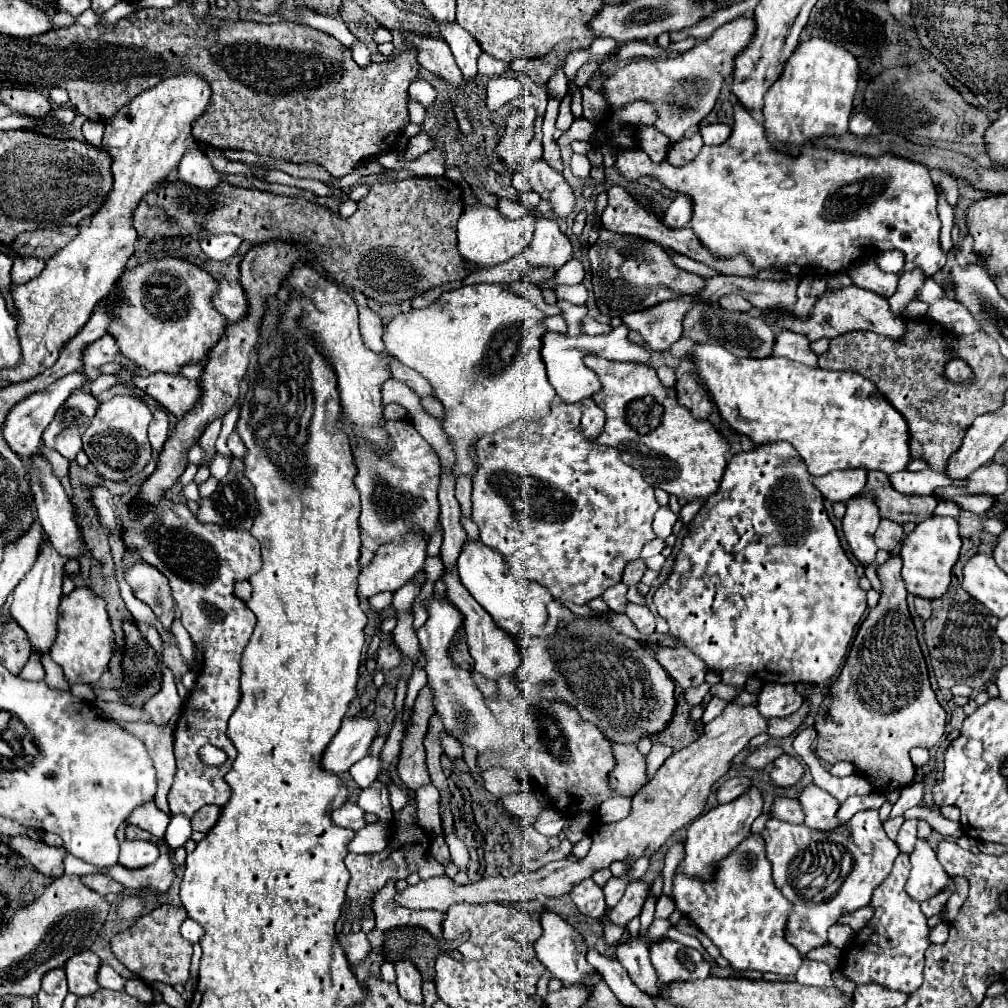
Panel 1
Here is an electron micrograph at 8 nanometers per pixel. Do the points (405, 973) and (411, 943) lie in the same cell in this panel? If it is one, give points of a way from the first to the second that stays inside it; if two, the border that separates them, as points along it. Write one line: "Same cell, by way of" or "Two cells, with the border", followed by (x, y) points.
Two cells, with the border (394, 964), (399, 960), (409, 959), (413, 961), (416, 967), (418, 967), (418, 971), (422, 974), (423, 982)

